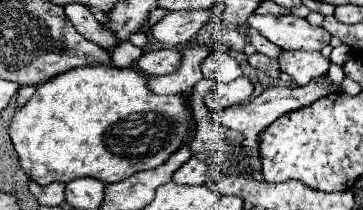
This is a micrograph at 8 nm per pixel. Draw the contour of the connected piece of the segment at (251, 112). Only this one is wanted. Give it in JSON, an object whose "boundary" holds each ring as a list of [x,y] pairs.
{"boundary":[[[309,82],[307,86],[295,86],[295,88],[291,88],[291,86],[267,88],[261,96],[253,98],[253,100],[247,102],[245,106],[243,106],[243,104],[239,104],[239,106],[229,106],[229,108],[217,112],[217,114],[211,114],[211,118],[217,120],[217,122],[221,122],[223,126],[233,126],[237,132],[241,132],[241,134],[244,135],[245,140],[242,142],[242,146],[246,155],[245,161],[252,174],[255,174],[261,170],[258,151],[259,134],[261,134],[271,122],[275,122],[279,116],[283,116],[283,114],[287,114],[287,112],[293,112],[293,110],[299,110],[299,108],[303,108],[303,106],[309,106],[309,104],[313,104],[315,100],[319,100],[319,98],[323,98],[323,96],[335,92],[335,90],[339,90],[339,86],[321,88],[321,86],[317,86],[317,82]]]}

